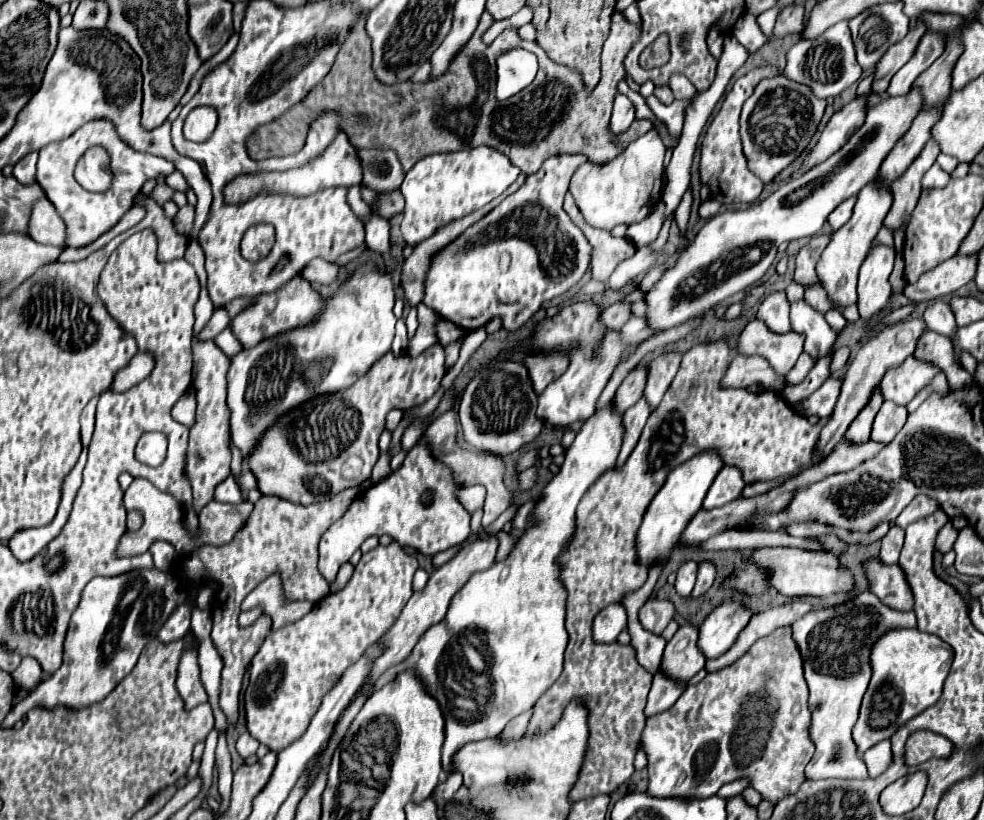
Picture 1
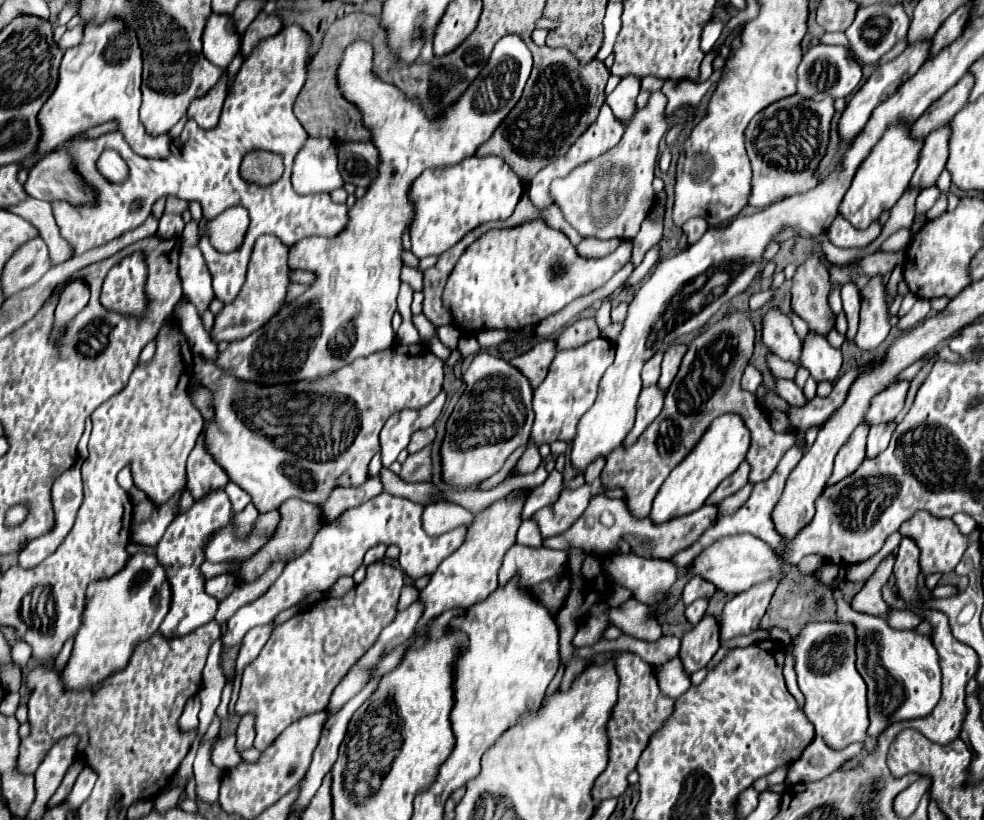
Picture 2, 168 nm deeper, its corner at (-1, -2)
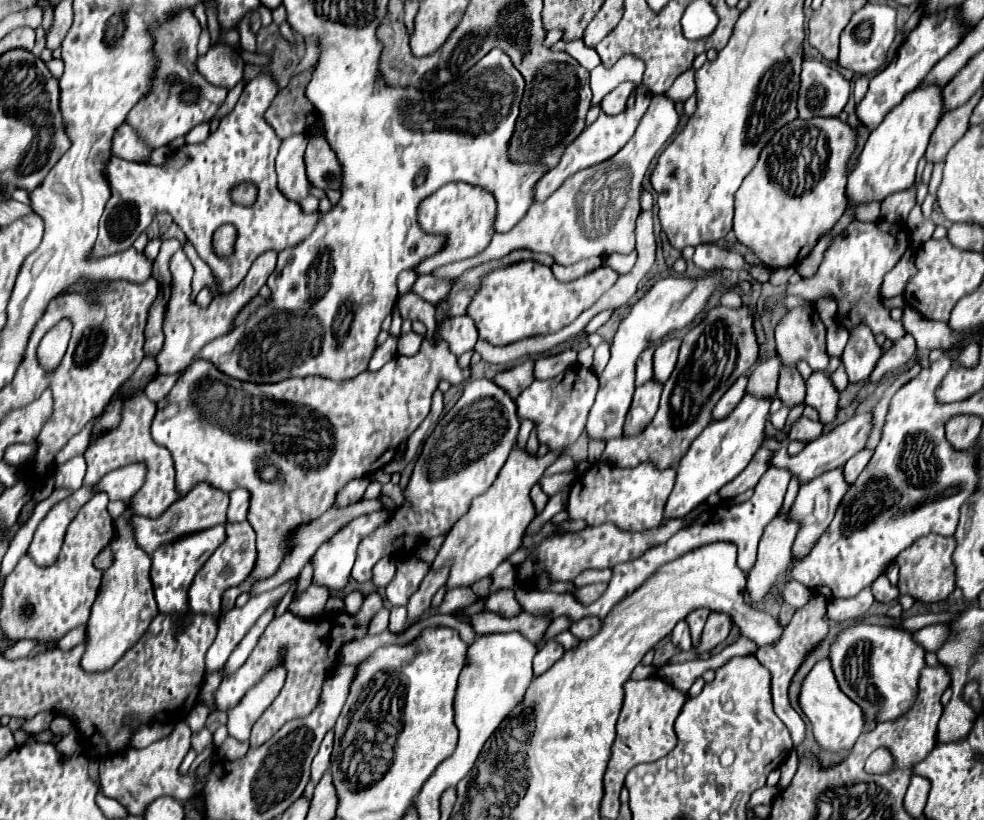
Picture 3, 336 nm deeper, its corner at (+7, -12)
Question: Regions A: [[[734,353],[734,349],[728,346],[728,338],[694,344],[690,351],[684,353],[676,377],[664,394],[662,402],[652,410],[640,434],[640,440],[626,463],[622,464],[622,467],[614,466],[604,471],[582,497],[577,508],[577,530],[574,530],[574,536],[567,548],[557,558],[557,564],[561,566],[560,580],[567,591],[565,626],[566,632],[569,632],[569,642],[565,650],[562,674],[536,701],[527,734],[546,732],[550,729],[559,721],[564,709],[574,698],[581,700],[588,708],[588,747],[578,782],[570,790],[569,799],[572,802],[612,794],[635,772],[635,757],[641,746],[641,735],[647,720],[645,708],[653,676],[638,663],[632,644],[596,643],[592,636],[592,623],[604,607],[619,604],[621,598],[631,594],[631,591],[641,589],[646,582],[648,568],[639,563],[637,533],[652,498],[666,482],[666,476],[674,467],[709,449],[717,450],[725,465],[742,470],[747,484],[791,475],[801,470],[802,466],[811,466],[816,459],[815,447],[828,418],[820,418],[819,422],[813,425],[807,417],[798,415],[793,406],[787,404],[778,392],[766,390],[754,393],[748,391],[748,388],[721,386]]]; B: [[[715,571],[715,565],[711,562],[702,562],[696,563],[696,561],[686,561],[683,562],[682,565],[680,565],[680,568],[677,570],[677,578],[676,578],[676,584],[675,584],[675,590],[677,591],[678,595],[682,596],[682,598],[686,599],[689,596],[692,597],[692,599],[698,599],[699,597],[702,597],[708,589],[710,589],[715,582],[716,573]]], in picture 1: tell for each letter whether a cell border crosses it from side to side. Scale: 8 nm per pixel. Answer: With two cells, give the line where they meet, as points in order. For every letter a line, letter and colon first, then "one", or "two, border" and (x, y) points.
A: one
B: two, border (699, 564), (696, 580), (691, 595)

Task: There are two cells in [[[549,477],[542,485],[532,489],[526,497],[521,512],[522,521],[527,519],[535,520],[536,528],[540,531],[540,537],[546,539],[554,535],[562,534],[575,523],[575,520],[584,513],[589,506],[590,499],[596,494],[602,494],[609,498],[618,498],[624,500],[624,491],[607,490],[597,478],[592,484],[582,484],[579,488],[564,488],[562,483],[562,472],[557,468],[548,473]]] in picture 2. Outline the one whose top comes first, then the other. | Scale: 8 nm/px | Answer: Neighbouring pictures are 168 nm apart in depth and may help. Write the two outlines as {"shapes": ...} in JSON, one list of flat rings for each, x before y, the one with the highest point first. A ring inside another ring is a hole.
{"shapes":[[[555,468,548,474,549,477,547,477,547,480,545,480,542,485,532,489,530,493,524,497,524,504,520,516,522,517,522,521,532,519,534,513,539,511,542,507,546,507,551,502,554,502,561,494,561,490,564,489,562,472]],[[599,478,590,485,585,483,579,488,564,488,554,502,539,509,532,517,532,520,535,520,536,528,540,531,540,537,546,539,565,533,584,513,589,506,590,499,596,494,624,500,624,491,607,490,600,483]]]}

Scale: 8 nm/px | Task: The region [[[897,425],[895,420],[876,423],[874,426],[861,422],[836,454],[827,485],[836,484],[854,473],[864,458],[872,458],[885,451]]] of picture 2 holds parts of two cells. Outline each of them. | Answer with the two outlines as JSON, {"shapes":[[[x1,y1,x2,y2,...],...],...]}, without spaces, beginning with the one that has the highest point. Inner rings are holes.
{"shapes":[[[891,420,870,426,867,436,866,457,875,457,887,449,897,425,895,420]],[[861,422,849,440,847,440,835,456,834,468,827,485,836,484,838,481,854,473,864,458,866,458,867,436,869,434,870,424]]]}

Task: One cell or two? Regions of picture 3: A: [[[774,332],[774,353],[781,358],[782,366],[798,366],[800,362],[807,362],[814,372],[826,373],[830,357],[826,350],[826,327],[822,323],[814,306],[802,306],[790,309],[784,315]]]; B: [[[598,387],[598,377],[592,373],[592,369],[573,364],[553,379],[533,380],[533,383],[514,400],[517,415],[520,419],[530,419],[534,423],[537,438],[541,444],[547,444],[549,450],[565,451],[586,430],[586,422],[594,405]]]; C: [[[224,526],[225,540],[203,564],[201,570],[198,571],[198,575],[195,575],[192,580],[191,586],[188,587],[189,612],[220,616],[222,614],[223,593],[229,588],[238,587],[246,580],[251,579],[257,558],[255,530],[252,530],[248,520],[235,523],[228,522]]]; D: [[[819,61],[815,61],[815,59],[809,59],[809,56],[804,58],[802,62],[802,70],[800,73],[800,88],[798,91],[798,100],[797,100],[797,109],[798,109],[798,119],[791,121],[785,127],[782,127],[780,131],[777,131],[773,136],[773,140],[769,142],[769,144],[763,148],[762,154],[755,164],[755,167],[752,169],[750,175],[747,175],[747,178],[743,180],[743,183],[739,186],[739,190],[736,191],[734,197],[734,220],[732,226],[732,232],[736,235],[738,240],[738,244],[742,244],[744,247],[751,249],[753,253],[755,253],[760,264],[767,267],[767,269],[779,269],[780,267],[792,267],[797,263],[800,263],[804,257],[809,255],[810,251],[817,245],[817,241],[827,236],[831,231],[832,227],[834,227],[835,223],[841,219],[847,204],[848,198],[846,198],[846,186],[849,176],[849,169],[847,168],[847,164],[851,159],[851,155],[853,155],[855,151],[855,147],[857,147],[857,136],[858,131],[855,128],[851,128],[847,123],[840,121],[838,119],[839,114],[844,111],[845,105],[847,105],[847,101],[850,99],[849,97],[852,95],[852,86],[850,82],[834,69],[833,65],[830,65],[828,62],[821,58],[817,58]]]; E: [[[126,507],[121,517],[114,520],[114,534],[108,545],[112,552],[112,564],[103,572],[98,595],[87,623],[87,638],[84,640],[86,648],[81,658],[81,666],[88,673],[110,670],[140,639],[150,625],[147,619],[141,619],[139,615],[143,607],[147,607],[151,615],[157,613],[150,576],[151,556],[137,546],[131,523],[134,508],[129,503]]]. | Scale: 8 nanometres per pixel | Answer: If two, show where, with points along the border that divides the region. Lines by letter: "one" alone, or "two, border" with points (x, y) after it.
A: one
B: one
C: one
D: two, border (798, 118), (805, 120), (812, 117), (837, 118)
E: one

